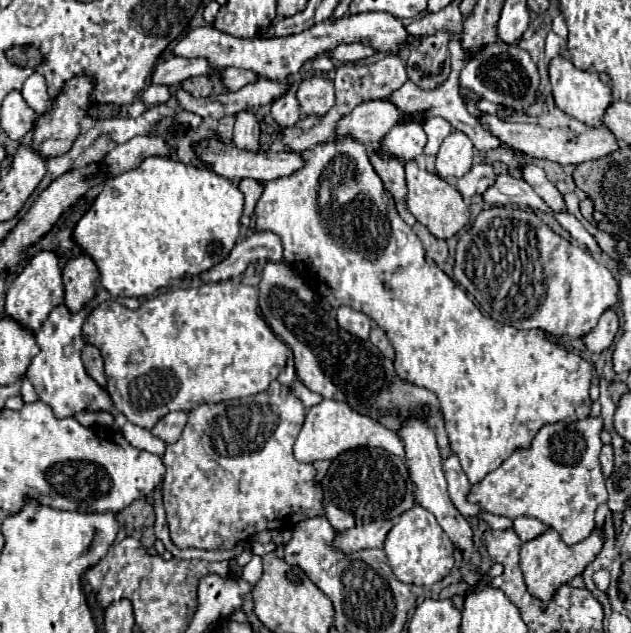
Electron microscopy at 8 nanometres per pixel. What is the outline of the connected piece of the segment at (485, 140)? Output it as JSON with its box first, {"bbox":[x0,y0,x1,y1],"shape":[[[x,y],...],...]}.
{"bbox":[386,37,504,151],"shape":[[[460,37],[448,41],[448,51],[450,51],[450,59],[452,59],[452,73],[450,73],[450,77],[448,77],[438,89],[424,91],[424,89],[418,89],[412,81],[406,81],[400,89],[396,89],[394,93],[390,93],[390,95],[386,97],[386,101],[394,103],[402,113],[412,113],[412,115],[418,113],[420,117],[442,117],[442,119],[446,119],[454,129],[464,131],[464,133],[472,139],[474,147],[480,149],[480,151],[488,151],[488,149],[498,149],[498,147],[502,147],[504,143],[502,143],[498,137],[490,135],[486,129],[482,129],[482,125],[478,125],[478,119],[466,111],[466,107],[464,107],[464,103],[462,103],[462,97],[460,97],[460,93],[458,93],[458,87],[460,87],[460,85],[458,85],[458,69],[462,69],[462,65],[466,65],[466,55],[468,55],[466,49],[462,47]]]}

